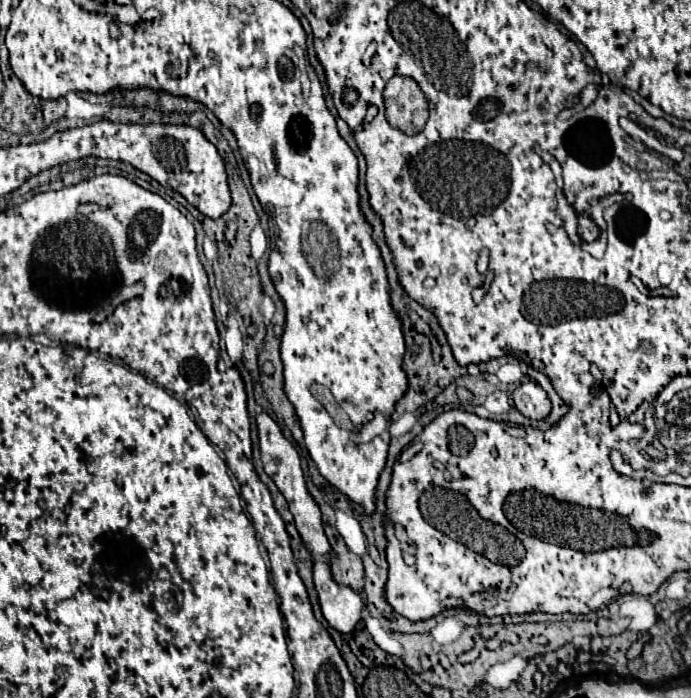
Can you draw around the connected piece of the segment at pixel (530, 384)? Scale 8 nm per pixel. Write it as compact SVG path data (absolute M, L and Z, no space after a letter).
M532 379L516 387L512 399L516 409L530 419L544 419L550 413L550 401L546 399L546 393Z

